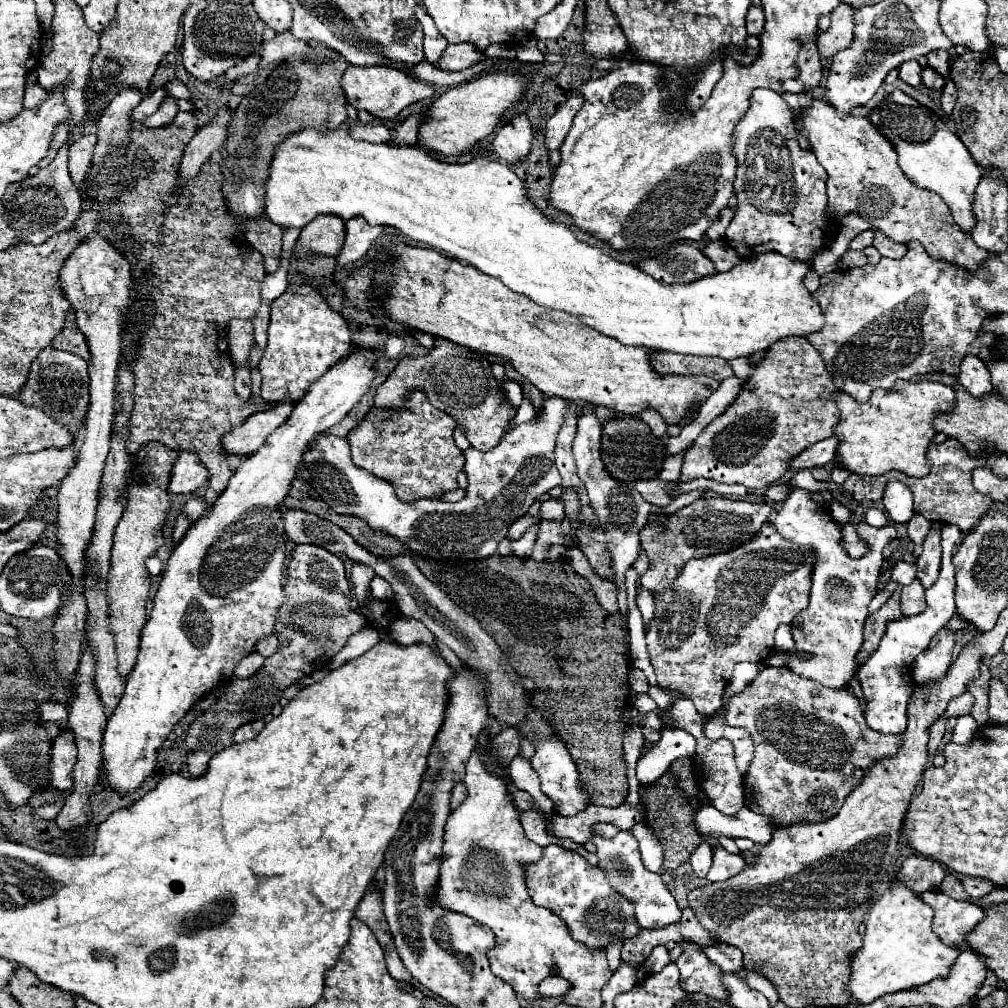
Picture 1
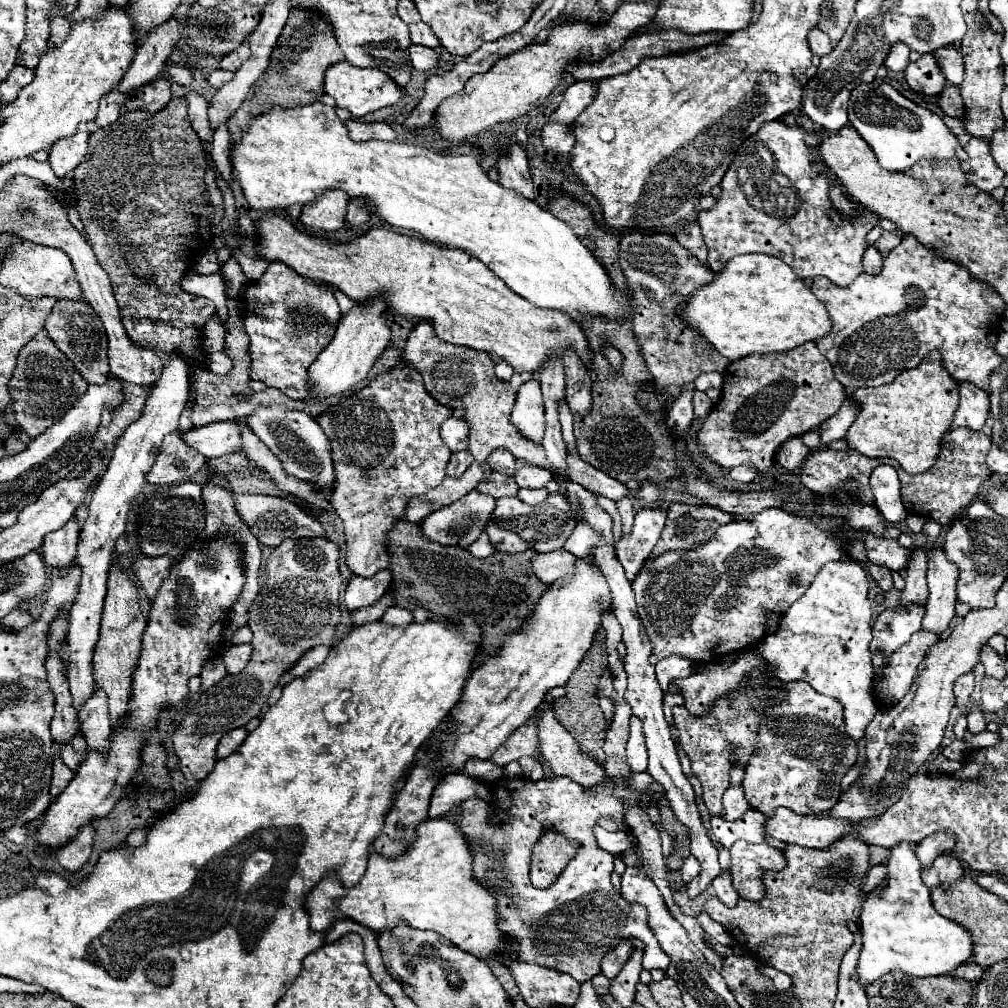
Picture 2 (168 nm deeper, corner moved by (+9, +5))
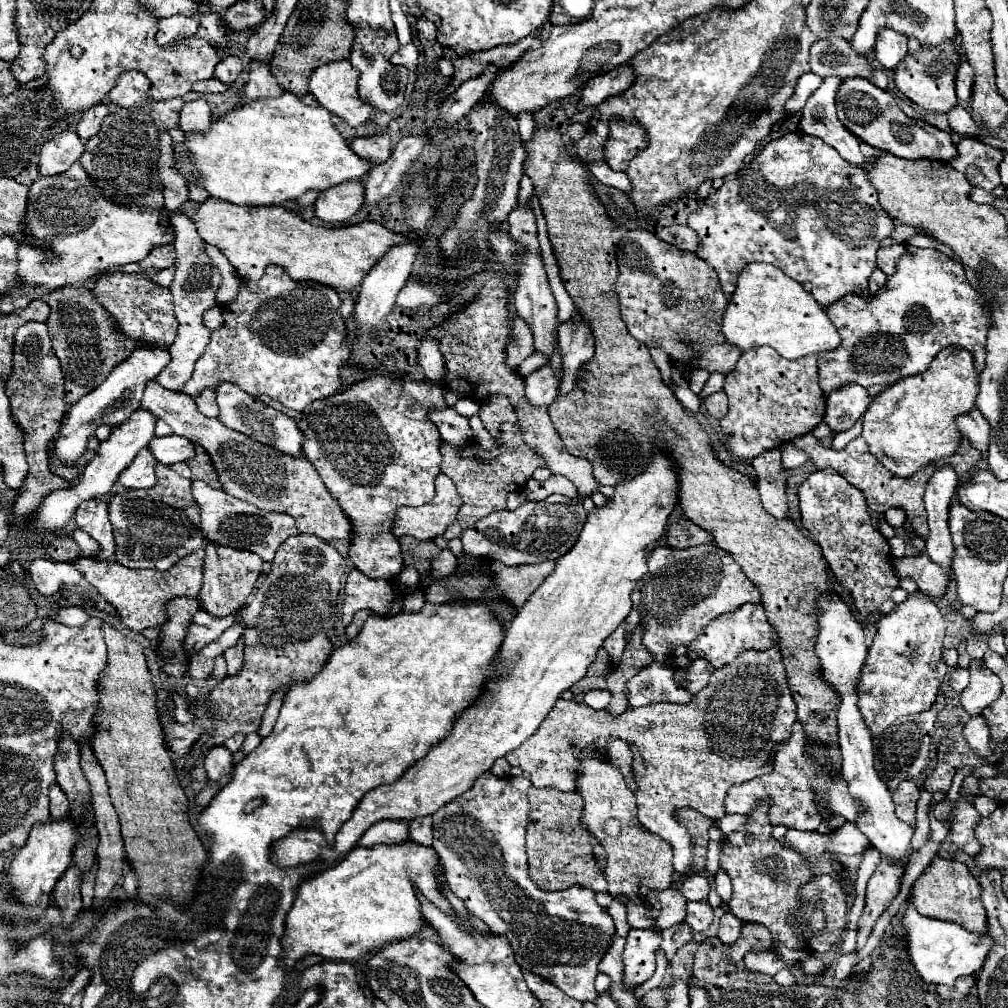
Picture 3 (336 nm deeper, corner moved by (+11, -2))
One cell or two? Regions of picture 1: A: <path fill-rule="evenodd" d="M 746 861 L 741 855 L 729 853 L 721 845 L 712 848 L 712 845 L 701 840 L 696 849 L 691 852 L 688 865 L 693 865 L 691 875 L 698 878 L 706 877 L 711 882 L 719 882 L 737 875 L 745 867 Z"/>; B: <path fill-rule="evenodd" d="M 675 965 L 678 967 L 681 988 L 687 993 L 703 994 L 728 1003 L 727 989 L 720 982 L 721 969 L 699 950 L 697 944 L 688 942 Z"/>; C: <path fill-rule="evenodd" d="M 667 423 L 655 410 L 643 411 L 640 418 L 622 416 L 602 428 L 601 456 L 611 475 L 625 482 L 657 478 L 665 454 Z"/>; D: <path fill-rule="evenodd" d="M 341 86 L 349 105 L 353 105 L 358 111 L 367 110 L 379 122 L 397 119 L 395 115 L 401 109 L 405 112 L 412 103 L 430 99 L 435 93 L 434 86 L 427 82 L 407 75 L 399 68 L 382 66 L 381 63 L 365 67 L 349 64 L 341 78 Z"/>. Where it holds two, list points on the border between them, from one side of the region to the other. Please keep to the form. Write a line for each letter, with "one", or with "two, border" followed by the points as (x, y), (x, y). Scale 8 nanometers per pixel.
A: two, border (712, 848), (711, 864), (706, 872), (706, 876)
B: one
C: two, border (639, 418), (645, 423), (652, 434), (664, 440)
D: one

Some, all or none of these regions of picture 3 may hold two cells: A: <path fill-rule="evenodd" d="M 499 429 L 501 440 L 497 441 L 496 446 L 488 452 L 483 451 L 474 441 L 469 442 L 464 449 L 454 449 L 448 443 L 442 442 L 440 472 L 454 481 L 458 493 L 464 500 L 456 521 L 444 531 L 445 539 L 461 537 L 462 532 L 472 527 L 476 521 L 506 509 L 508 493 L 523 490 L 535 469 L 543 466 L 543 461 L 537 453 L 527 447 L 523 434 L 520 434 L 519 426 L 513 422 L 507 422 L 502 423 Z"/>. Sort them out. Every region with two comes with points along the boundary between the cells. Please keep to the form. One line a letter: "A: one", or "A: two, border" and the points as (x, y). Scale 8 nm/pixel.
A: one

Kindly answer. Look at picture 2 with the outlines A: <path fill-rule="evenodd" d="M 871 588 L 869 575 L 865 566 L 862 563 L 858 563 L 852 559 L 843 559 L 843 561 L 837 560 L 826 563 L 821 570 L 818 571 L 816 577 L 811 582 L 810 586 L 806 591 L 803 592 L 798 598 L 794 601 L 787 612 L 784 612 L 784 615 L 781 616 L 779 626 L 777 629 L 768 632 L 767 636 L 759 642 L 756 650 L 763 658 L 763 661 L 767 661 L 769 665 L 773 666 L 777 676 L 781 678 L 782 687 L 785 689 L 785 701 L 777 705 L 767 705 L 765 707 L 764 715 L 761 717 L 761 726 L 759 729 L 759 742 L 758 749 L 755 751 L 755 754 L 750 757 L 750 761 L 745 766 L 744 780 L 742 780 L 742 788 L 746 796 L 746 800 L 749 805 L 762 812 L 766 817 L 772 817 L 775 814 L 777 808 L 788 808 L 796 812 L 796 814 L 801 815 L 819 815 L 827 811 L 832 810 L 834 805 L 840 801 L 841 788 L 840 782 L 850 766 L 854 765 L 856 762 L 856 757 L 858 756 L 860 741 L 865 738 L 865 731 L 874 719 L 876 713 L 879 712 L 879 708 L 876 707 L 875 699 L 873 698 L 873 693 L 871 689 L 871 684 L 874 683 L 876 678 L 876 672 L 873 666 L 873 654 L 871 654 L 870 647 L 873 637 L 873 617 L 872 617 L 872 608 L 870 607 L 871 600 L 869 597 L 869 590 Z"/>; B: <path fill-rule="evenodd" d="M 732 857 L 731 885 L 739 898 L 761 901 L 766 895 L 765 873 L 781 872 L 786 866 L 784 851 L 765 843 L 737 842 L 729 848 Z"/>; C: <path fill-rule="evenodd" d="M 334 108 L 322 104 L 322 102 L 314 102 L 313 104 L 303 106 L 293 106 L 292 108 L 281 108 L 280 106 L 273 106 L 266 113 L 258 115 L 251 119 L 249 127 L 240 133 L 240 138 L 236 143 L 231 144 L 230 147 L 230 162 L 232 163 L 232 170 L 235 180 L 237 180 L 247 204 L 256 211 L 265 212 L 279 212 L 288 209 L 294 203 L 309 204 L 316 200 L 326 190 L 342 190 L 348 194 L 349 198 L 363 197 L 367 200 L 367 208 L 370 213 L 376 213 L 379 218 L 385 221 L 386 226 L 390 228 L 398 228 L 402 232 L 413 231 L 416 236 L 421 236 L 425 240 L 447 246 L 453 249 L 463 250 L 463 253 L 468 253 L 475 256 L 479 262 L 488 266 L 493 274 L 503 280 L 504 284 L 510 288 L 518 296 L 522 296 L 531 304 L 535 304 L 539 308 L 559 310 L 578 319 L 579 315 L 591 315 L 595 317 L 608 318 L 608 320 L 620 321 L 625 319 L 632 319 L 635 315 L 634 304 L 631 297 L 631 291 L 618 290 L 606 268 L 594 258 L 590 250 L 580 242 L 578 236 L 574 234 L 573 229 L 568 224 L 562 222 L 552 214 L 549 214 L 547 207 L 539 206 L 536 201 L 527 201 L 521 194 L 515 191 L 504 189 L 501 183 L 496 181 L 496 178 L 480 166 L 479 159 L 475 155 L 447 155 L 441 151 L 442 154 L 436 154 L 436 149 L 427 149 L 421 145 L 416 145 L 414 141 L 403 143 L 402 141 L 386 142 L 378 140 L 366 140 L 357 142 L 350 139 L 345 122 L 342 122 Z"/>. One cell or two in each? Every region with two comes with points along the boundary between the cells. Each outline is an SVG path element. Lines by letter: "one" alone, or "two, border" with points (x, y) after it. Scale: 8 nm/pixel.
A: two, border (782, 683), (803, 680), (820, 693), (833, 697), (842, 706), (845, 732), (856, 745)
B: one
C: one

